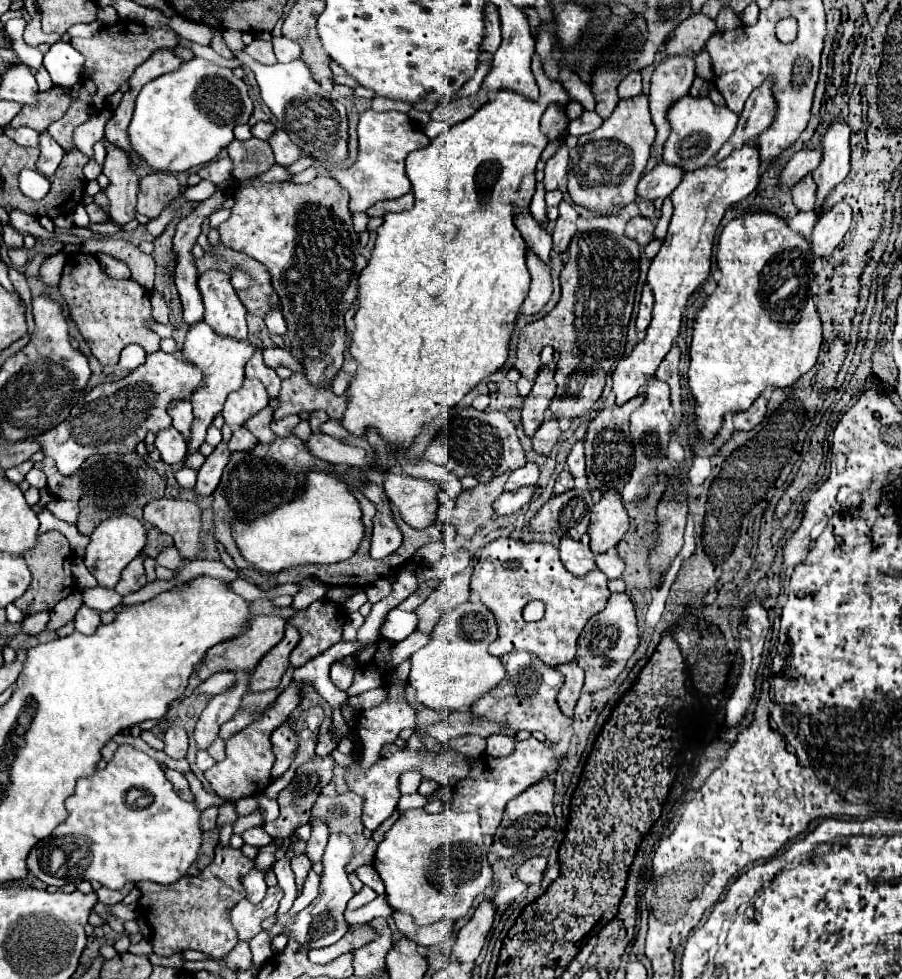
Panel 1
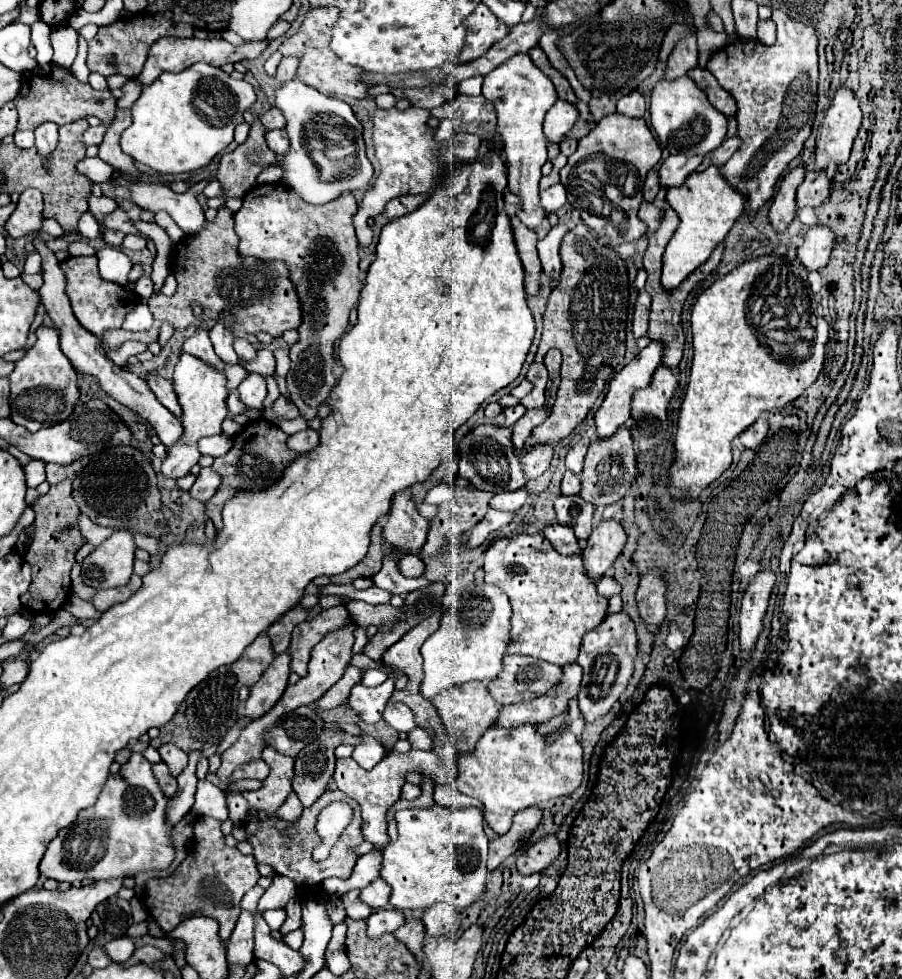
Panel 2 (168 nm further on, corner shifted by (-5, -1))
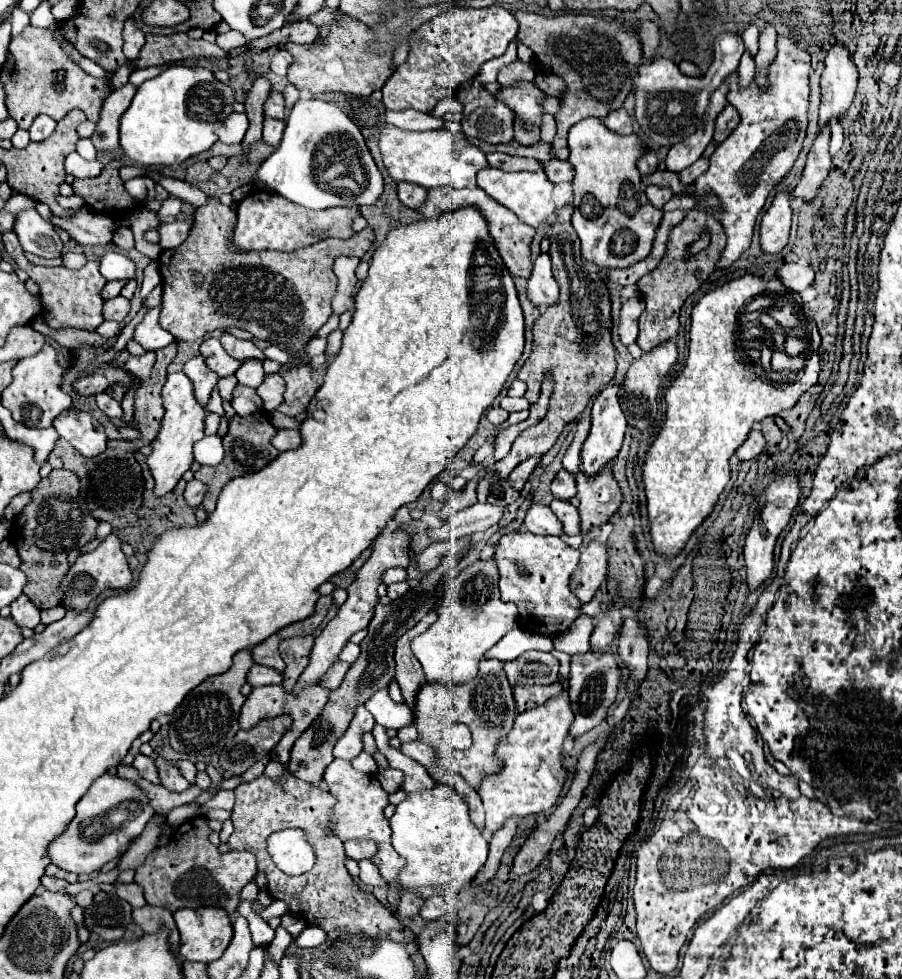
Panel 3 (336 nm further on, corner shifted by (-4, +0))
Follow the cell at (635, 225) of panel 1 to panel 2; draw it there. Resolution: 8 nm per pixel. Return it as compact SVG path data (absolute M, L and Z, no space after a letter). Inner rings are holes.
M643 201L643 203L641 203L641 209L639 209L639 217L641 217L641 221L645 221L645 225L649 227L647 235L651 235L651 233L659 227L659 223L661 223L661 219L663 219L663 209L659 209L655 203Z

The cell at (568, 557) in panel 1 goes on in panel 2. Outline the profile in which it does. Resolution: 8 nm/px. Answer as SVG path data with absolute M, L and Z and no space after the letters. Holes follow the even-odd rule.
M557 521L545 525L545 527L543 527L543 535L545 535L545 537L551 541L551 545L553 545L559 553L563 553L563 555L581 553L579 545L577 545L577 539L575 539L575 535L573 535L573 529L569 529L569 527L565 527L565 525L557 523Z

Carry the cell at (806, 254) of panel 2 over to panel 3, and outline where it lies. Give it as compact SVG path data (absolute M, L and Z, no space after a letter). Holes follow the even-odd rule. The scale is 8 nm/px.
M784 262L784 266L778 270L778 276L782 278L784 286L792 292L802 292L814 282L814 270L808 262Z

